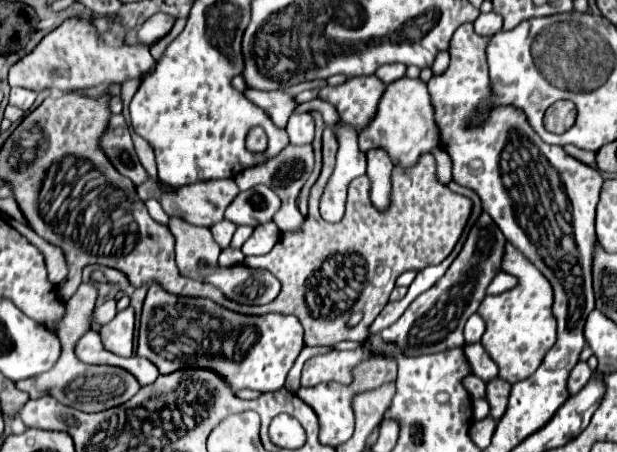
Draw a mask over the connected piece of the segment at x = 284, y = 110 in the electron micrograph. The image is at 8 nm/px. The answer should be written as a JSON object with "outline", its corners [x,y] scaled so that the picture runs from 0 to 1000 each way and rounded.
{"outline":[[[402,197],[399,215],[412,232],[428,241],[451,285],[464,285],[464,272],[467,272],[470,254],[483,237],[476,215],[470,206],[464,206],[464,201],[415,201],[415,197]]]}

